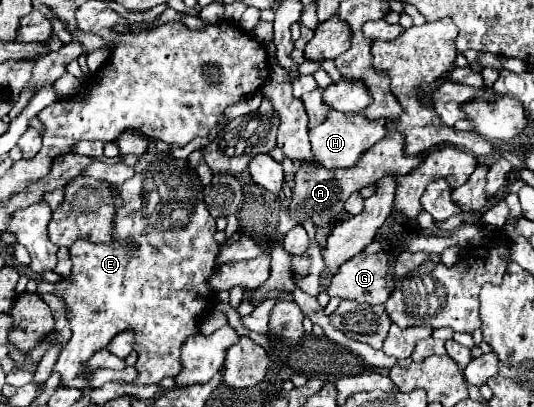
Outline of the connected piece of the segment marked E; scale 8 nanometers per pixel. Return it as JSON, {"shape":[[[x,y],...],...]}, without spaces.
{"shape":[[[142,153],[134,165],[134,177],[112,187],[122,197],[122,207],[114,215],[114,243],[86,243],[84,239],[72,243],[72,285],[52,291],[66,303],[66,317],[72,329],[72,339],[60,351],[54,371],[62,375],[62,381],[70,381],[78,375],[80,363],[104,349],[118,333],[134,331],[132,349],[138,353],[138,377],[132,383],[152,385],[164,377],[176,377],[182,371],[180,349],[190,335],[198,333],[200,321],[214,305],[214,291],[208,279],[214,273],[214,261],[220,249],[214,241],[216,221],[206,209],[202,199],[204,187],[188,159],[176,159],[168,153]]]}

